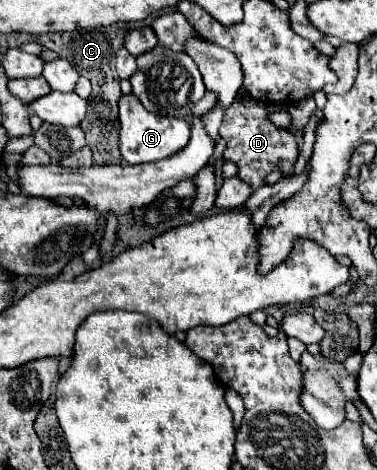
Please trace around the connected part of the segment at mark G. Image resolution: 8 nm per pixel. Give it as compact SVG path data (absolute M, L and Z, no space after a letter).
M130 93L122 95L118 101L120 109L120 153L128 163L150 163L170 157L184 149L190 141L190 125L180 117L162 117L152 111L146 111L140 101Z

